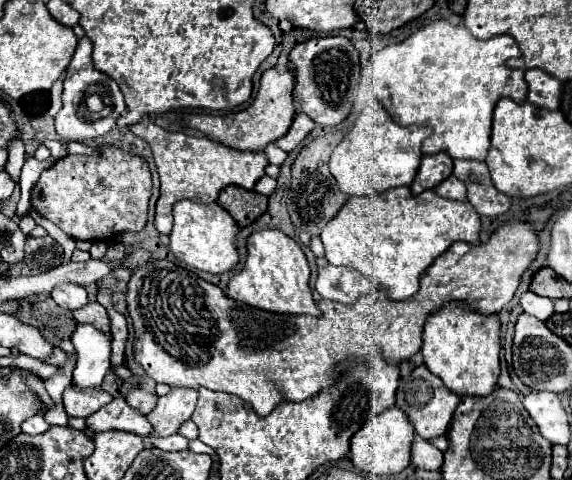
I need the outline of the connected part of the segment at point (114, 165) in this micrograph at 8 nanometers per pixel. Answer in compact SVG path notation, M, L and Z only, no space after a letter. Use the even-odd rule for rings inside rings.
M103 147L101 157L67 155L41 173L31 191L31 207L53 221L69 237L81 241L109 241L123 231L141 231L151 199L147 163L115 147Z

